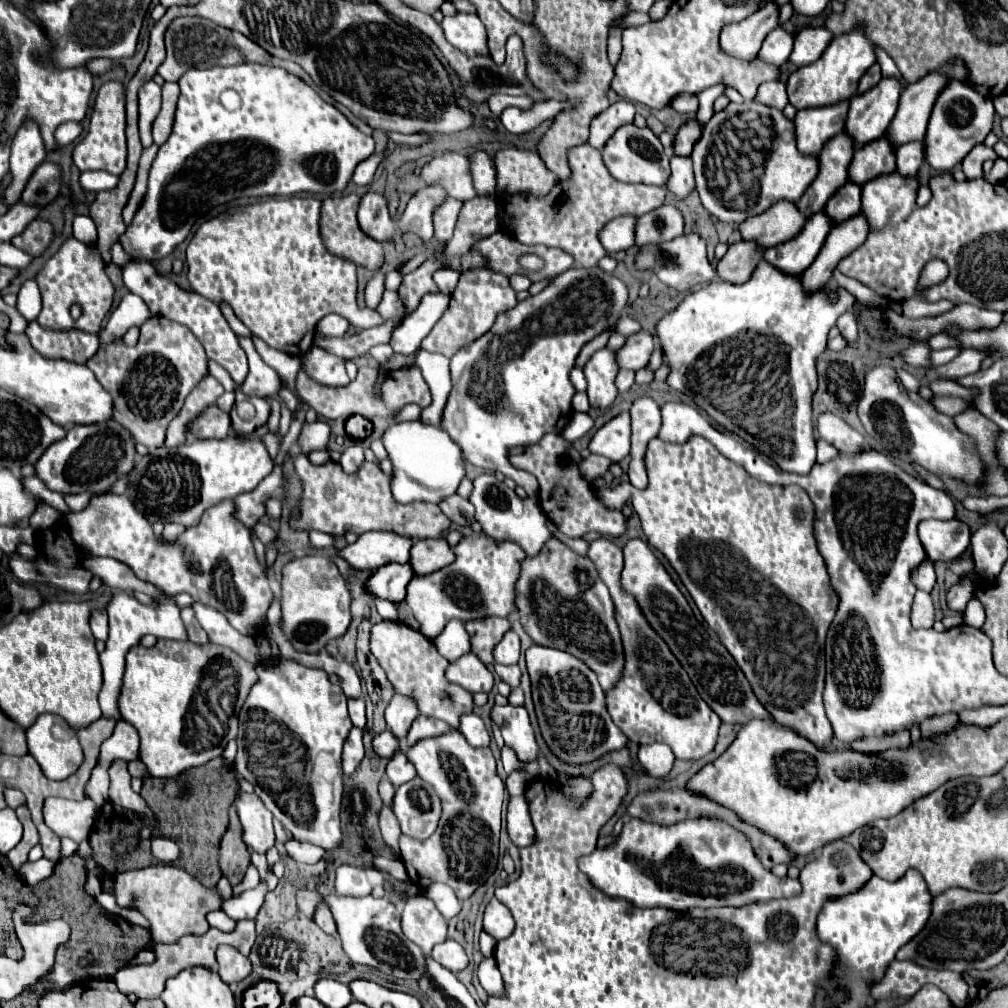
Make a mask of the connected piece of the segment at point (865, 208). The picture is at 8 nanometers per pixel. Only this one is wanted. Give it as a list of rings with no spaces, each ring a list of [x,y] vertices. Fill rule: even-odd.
[[[890,172],[886,176],[876,176],[870,184],[862,186],[862,214],[868,218],[870,228],[884,228],[886,224],[894,224],[904,220],[916,208],[916,192],[918,192],[918,176],[902,176],[900,172]]]

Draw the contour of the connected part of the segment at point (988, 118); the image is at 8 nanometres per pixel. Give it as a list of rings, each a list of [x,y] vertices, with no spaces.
[[[950,82],[934,104],[926,132],[926,160],[936,170],[952,170],[976,144],[982,144],[994,124],[994,104],[966,82]]]

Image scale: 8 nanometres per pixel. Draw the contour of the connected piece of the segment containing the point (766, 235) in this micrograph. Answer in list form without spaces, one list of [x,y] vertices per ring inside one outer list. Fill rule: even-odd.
[[[786,200],[770,206],[758,216],[748,218],[744,224],[740,224],[740,232],[744,240],[758,240],[762,248],[770,248],[792,240],[804,224],[806,218],[798,212],[796,204]]]

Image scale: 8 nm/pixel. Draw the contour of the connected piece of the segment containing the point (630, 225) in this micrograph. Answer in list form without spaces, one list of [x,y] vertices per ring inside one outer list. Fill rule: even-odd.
[[[618,216],[600,232],[600,242],[608,252],[620,252],[634,246],[636,216]]]

